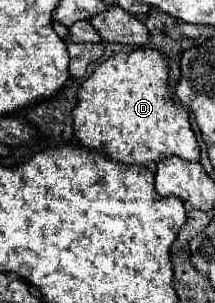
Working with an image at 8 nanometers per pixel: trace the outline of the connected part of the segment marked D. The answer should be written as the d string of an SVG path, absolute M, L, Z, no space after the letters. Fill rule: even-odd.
M135 49L129 53L117 53L95 67L93 75L85 79L77 91L77 105L73 109L75 137L81 145L107 153L121 163L149 165L167 155L177 155L185 161L199 161L199 145L189 125L189 113L169 97L169 61L159 49Z

